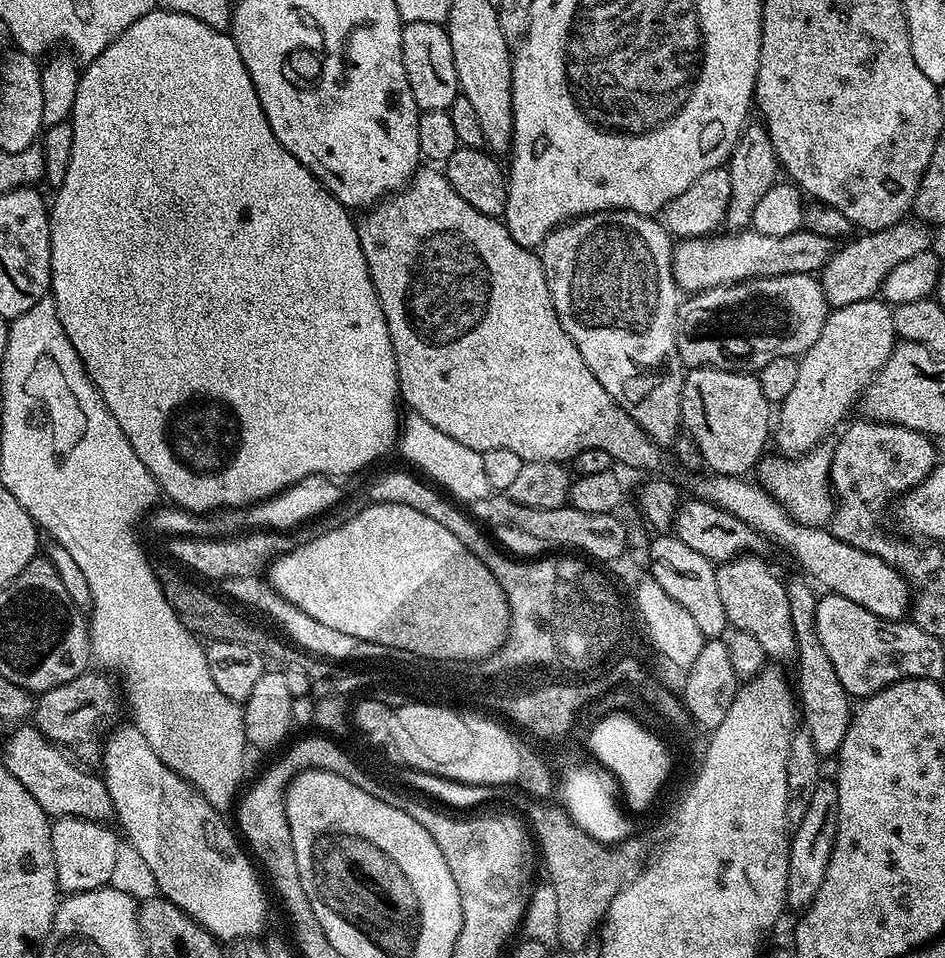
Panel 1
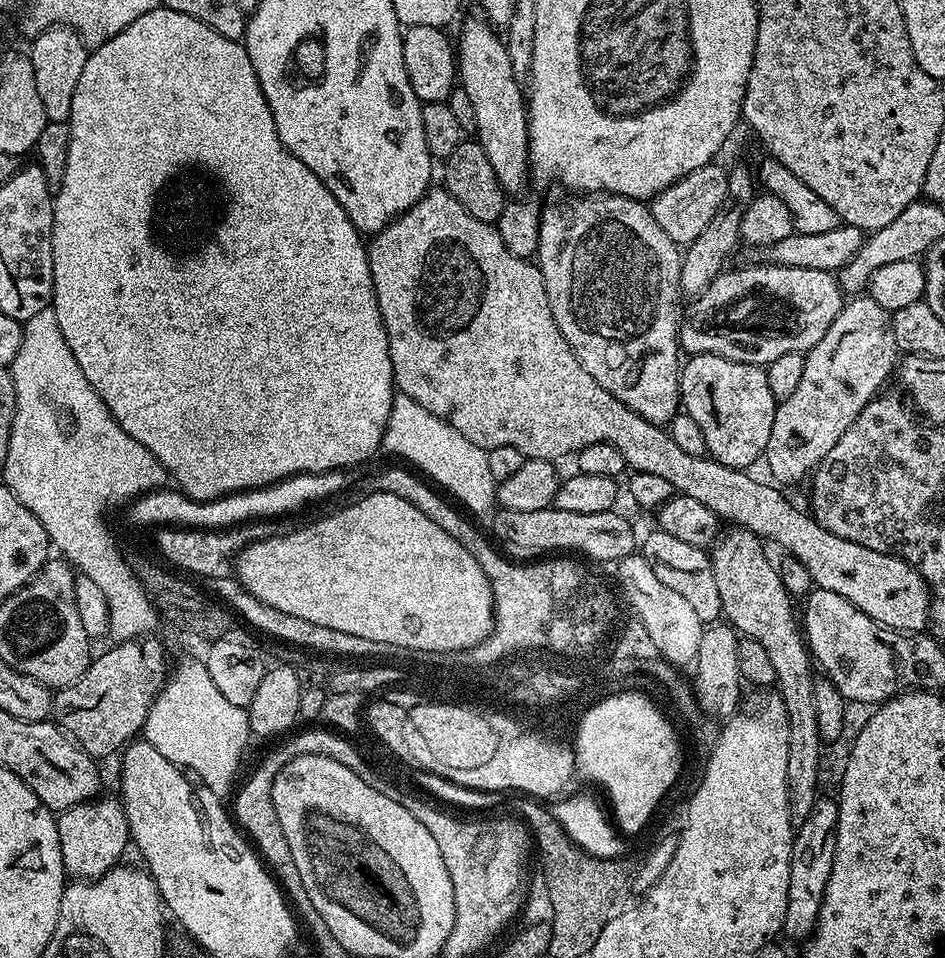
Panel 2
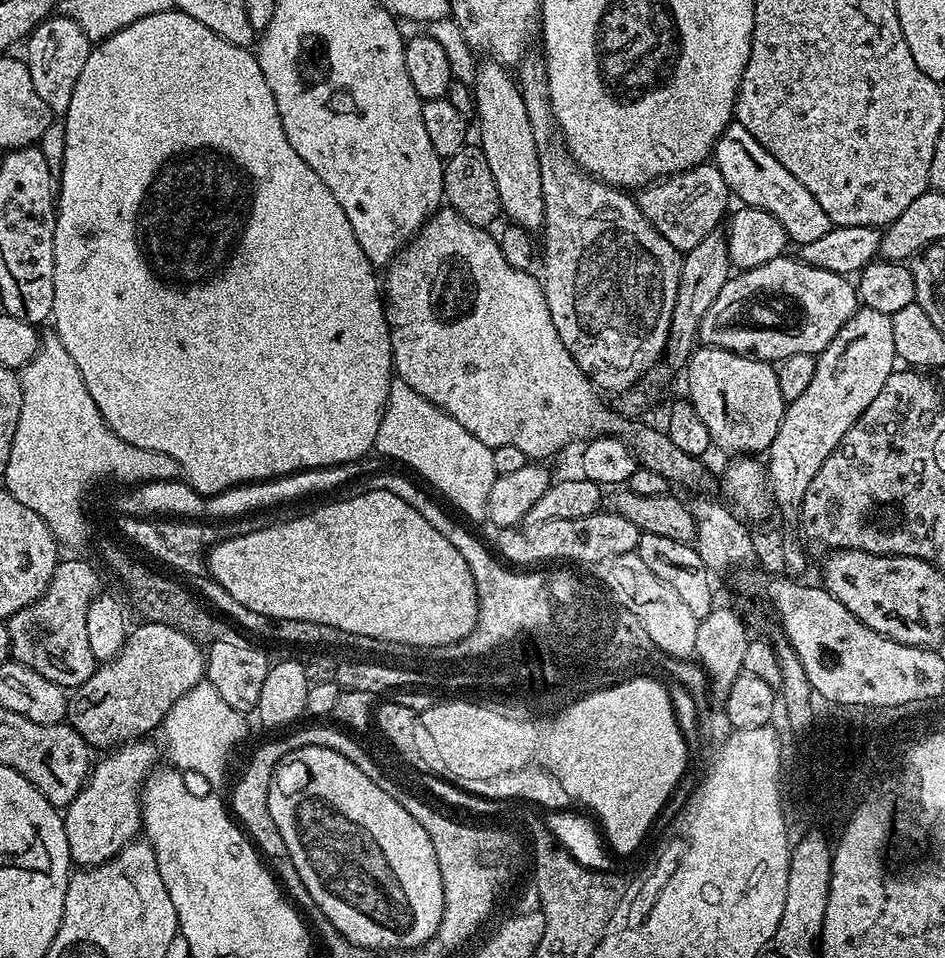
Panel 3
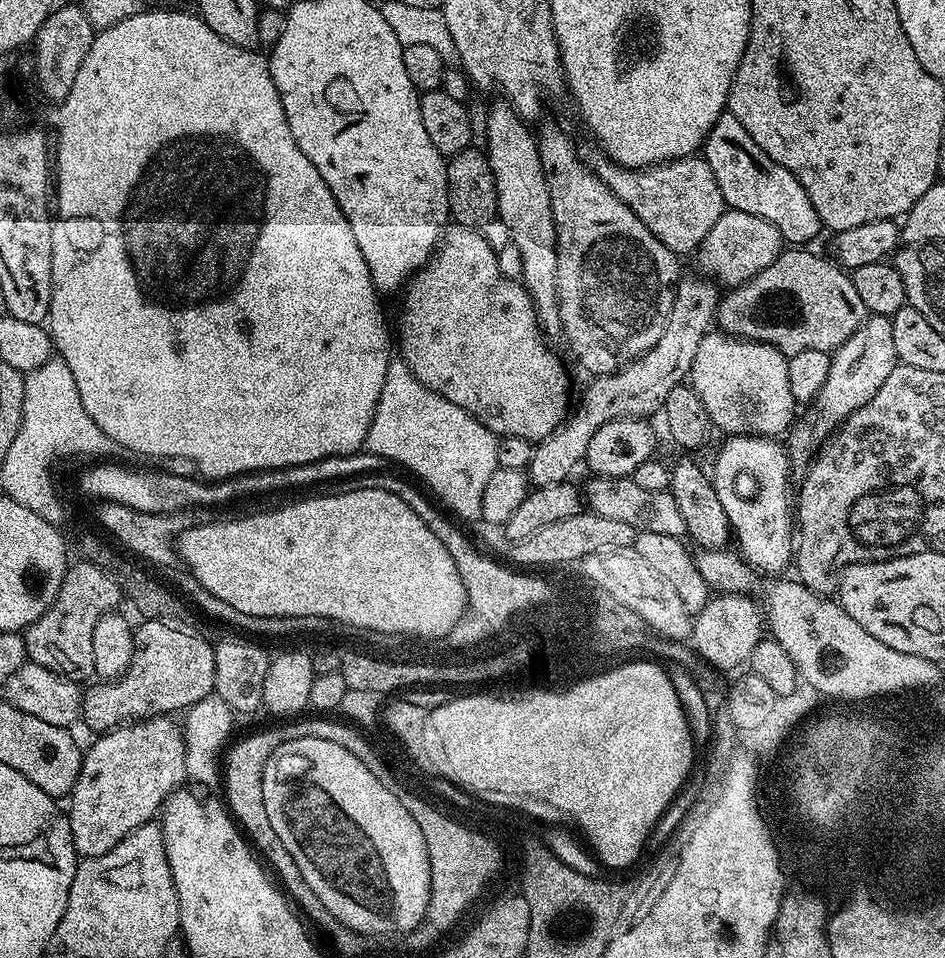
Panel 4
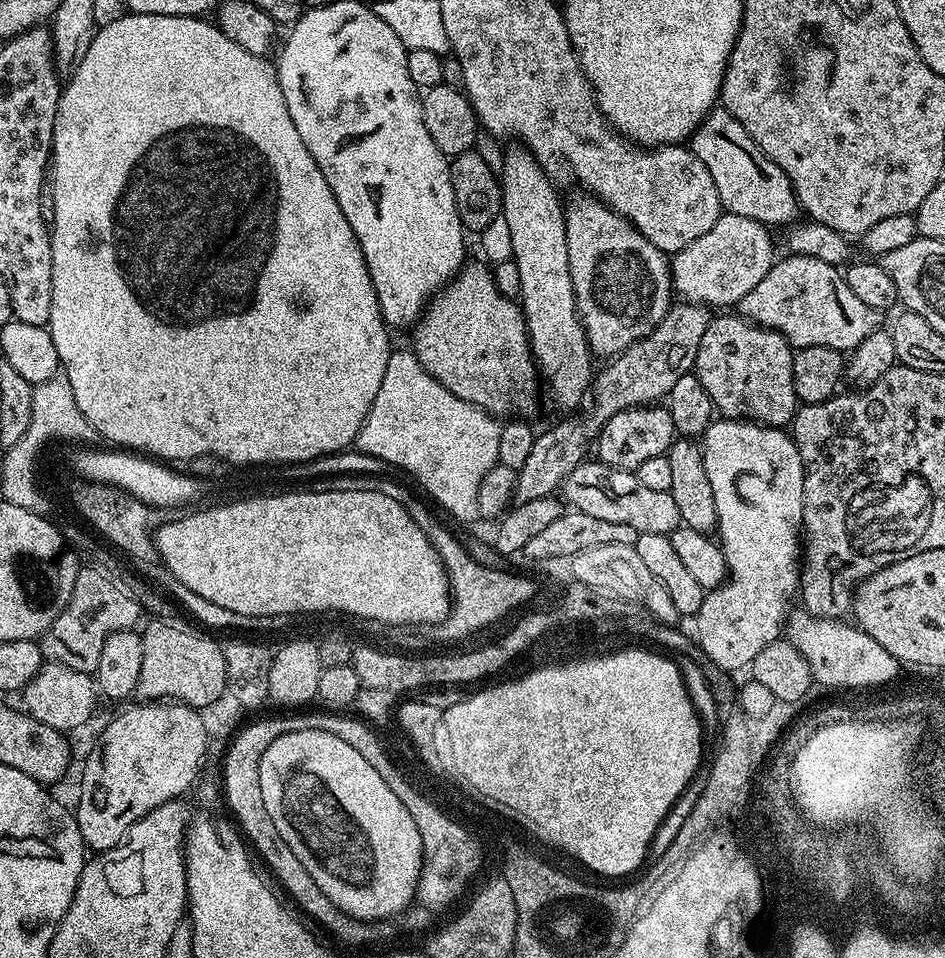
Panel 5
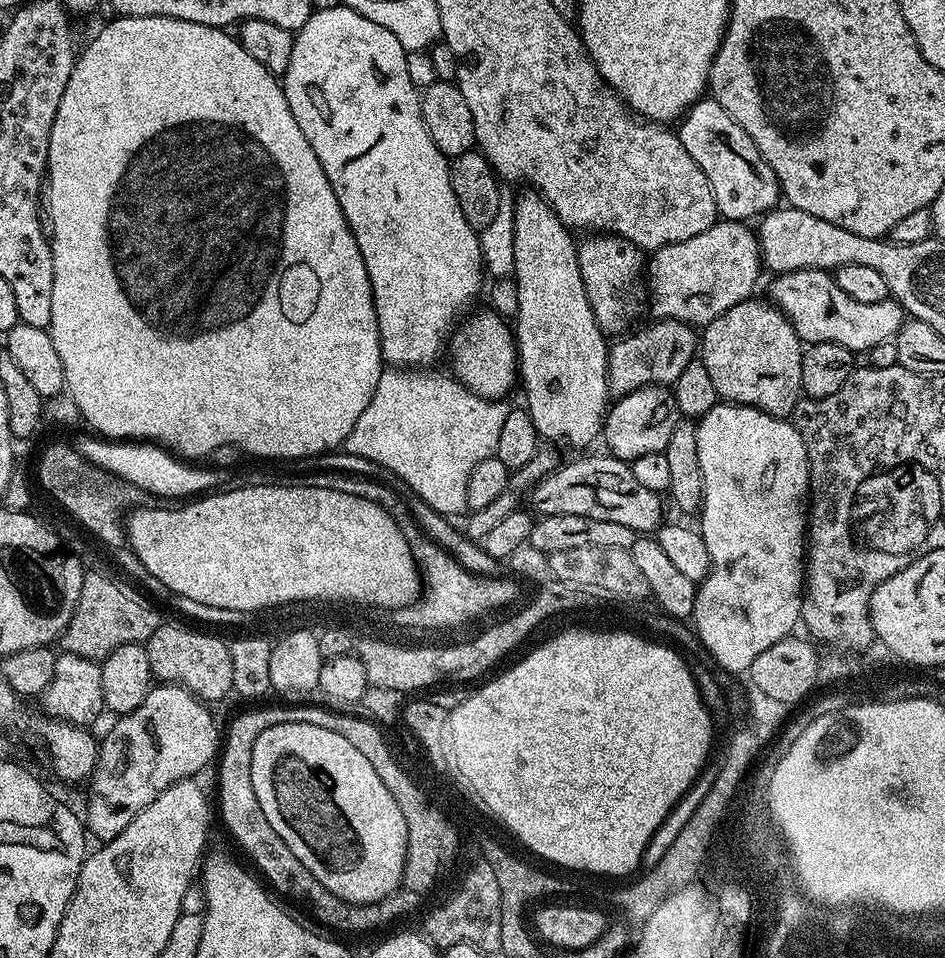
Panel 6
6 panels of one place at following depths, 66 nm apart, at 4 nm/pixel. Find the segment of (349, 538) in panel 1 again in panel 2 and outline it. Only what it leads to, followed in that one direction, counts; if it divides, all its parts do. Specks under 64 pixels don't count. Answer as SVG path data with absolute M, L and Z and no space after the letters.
M369 492L359 497L353 504L300 528L297 532L288 532L269 536L267 540L260 540L256 544L250 544L243 548L239 556L234 560L234 576L254 598L273 607L285 614L292 614L297 618L304 618L308 622L314 622L317 626L329 627L330 630L340 630L343 633L358 635L359 638L369 639L371 642L388 643L396 648L409 648L410 650L430 650L431 652L459 652L467 653L468 648L476 648L492 632L492 584L489 573L478 566L474 554L462 546L438 522L430 522L418 506L410 506L406 498L398 498L398 494L389 492Z

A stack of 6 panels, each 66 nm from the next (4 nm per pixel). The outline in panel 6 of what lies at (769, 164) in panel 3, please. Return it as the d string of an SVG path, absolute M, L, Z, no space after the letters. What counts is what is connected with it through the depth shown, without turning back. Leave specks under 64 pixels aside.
M697 100L679 121L678 135L682 146L686 146L686 154L702 166L706 182L710 182L710 190L714 190L717 213L723 219L752 222L781 203L780 183L774 170L770 170L766 158L762 158L750 134L746 134L716 100Z

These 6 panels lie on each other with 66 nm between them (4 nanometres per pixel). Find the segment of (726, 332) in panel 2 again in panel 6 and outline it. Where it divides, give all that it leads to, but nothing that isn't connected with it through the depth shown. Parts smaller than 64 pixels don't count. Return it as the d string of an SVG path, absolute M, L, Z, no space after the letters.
M817 268L782 272L772 284L771 303L794 326L805 345L834 342L846 346L853 354L871 353L872 348L891 341L906 319L906 313L895 300L858 302L838 286L832 272Z

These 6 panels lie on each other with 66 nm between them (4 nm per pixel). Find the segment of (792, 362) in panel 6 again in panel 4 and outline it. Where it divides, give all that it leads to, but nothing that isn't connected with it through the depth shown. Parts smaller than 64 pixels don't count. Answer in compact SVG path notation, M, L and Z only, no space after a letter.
M709 330L695 351L690 383L698 398L702 398L702 406L706 406L713 429L720 431L721 428L725 437L780 438L798 416L798 405L794 394L790 394L790 380L786 378L787 369L788 357L773 344Z

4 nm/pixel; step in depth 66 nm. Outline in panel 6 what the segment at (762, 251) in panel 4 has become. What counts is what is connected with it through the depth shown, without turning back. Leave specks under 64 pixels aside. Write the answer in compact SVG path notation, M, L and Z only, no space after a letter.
M717 219L702 234L694 234L694 238L686 238L686 242L674 242L651 253L646 264L646 284L650 289L650 308L654 317L661 320L680 320L684 324L703 326L718 314L726 314L730 306L738 306L749 299L760 280L762 261L760 259L760 241L757 233L752 232L747 223L739 220Z

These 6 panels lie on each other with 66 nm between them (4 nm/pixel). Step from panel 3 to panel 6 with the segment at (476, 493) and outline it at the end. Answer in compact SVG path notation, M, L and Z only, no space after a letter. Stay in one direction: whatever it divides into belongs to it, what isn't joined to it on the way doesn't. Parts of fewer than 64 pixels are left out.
M386 368L366 410L359 415L347 436L347 454L370 459L392 470L432 508L447 516L463 515L468 508L467 484L478 463L493 457L507 415L514 407L511 399L484 400L454 378L434 376L422 370Z

